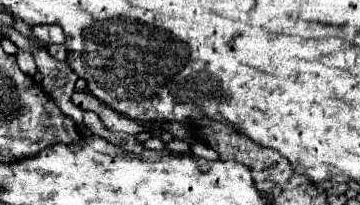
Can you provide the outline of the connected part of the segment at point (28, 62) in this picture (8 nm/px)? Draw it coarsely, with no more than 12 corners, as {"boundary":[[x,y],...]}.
{"boundary":[[19,51],[17,63],[29,77],[37,67],[31,53]]}

